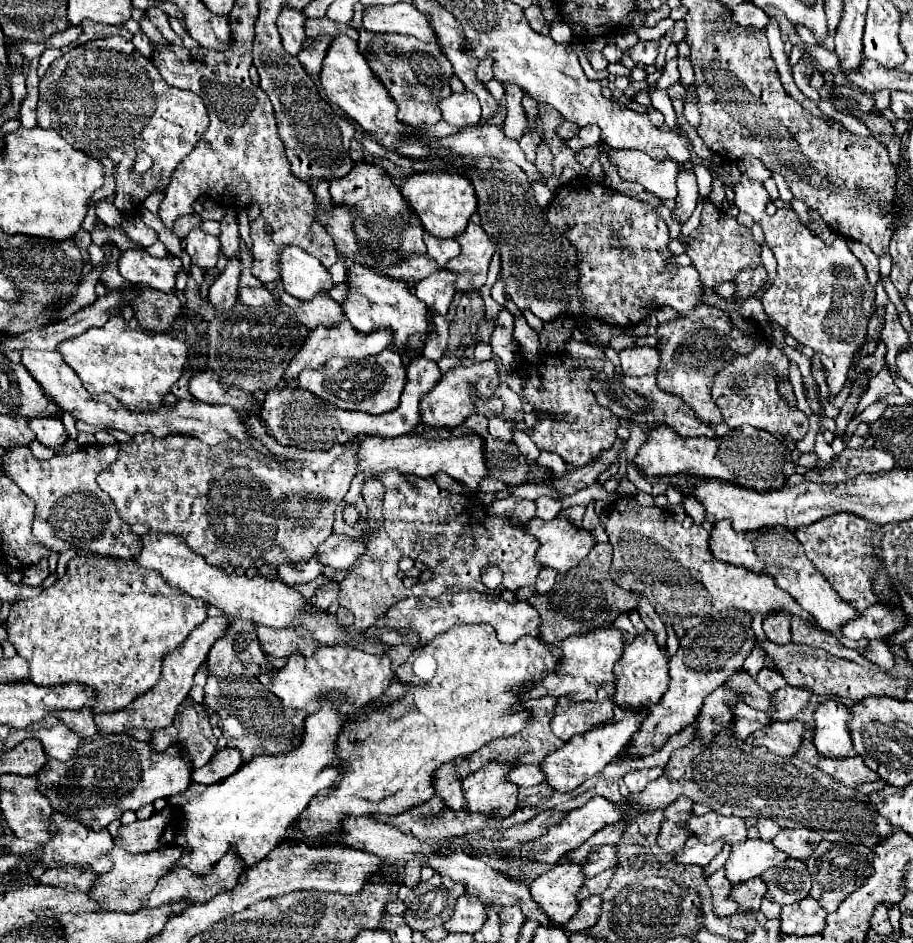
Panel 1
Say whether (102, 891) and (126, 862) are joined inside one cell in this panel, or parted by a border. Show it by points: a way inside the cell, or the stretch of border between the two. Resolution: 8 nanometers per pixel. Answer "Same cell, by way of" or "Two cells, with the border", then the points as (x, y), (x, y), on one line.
Same cell, by way of (116, 879)

